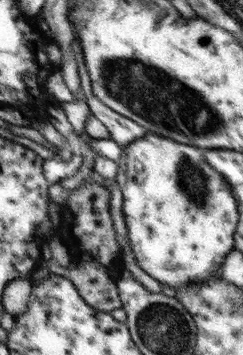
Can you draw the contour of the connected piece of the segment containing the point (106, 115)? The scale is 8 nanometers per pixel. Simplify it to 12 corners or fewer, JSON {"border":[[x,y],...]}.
{"border":[[73,27],[73,51],[91,115],[103,122],[119,148],[146,130],[93,95],[82,47]]}

